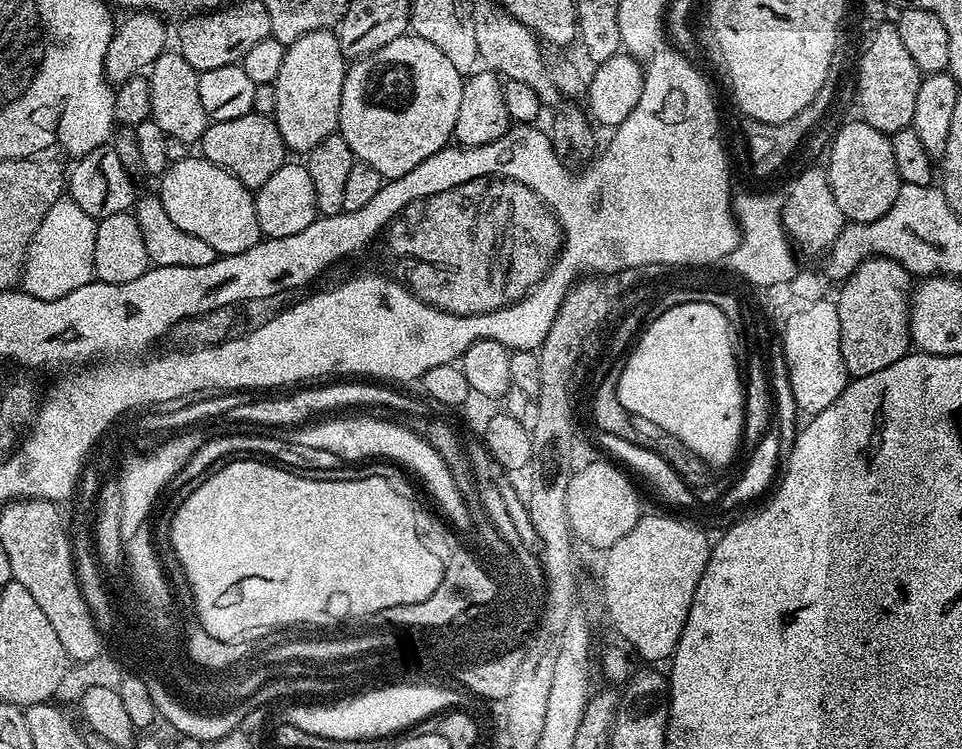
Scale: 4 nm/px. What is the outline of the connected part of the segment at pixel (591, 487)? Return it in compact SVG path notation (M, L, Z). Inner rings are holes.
M610 463L607 467L588 468L584 475L576 478L569 492L569 511L576 532L584 536L587 547L592 550L607 550L618 542L618 538L626 538L630 530L639 522L642 509L640 509L640 496L632 485L633 477L623 467Z

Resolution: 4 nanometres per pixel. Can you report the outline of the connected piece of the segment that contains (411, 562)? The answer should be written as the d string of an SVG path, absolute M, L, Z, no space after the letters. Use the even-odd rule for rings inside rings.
M235 461L229 466L228 470L217 470L211 476L207 476L197 488L192 489L192 492L184 497L180 507L171 513L172 516L172 548L176 551L176 560L180 563L180 568L184 571L184 576L188 579L188 588L190 599L194 605L194 616L198 621L199 626L204 628L206 634L215 634L216 636L236 636L236 632L244 632L244 628L256 628L256 624L284 624L284 620L336 620L336 616L356 616L356 612L364 612L365 614L374 614L375 612L386 610L388 607L402 606L403 604L420 603L429 593L432 593L436 586L442 582L440 579L440 566L435 564L432 556L427 556L424 553L424 548L418 546L416 540L416 532L410 531L410 513L407 506L402 506L399 498L392 496L392 491L386 490L386 485L378 482L370 482L369 480L361 480L354 478L350 482L318 482L306 474L297 474L292 470L279 470L277 465L272 462L243 462Z

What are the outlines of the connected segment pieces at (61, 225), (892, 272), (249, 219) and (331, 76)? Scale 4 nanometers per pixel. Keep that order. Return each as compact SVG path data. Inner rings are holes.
M62 198L50 206L50 214L42 218L42 226L38 226L38 234L28 247L28 257L24 260L22 277L23 291L34 298L57 300L80 286L93 283L94 270L94 234L96 220L78 202L70 198Z
M869 257L864 260L843 281L841 292L836 297L836 309L839 318L839 336L842 346L843 364L847 368L849 377L856 379L874 374L877 370L885 369L901 357L908 354L911 345L911 309L910 293L912 290L911 273L900 263L888 257Z
M189 154L182 162L174 162L168 165L168 169L159 177L160 189L158 195L166 214L186 234L194 234L194 238L202 238L206 246L210 246L220 256L233 256L250 250L250 246L260 243L260 227L258 226L258 214L256 213L256 197L253 189L247 188L234 174L214 166L214 162L205 160L199 154Z
M326 28L314 30L310 34L302 34L302 38L298 38L293 44L285 47L282 67L278 70L275 83L278 90L278 106L274 119L284 139L284 147L289 153L312 152L314 146L318 146L318 142L322 142L339 129L345 71L346 61L340 49L340 37L335 31Z

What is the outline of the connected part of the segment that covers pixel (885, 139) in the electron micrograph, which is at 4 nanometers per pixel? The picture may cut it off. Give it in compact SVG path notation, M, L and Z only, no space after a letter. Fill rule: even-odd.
M855 118L849 124L844 124L836 132L832 140L832 149L828 152L828 177L830 190L834 190L834 202L838 202L838 210L842 210L845 221L862 224L874 222L894 206L894 198L898 198L898 190L902 183L898 170L894 166L894 150L889 133L874 130L863 118Z

